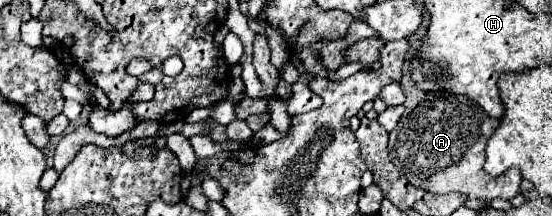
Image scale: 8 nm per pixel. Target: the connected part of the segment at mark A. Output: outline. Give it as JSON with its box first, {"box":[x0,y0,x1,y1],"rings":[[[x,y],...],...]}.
{"box":[390,92,522,200],"rings":[[[430,92],[408,116],[400,118],[398,126],[390,132],[390,160],[414,186],[432,194],[458,192],[470,198],[512,200],[516,194],[520,194],[522,178],[494,178],[482,170],[484,148],[498,124],[500,120],[490,118],[482,106],[466,96]]]}

